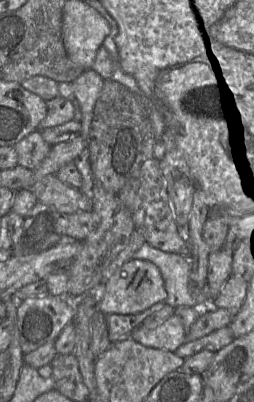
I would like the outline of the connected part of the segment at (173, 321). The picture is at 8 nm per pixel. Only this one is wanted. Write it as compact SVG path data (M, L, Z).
M172 315L154 329L136 327L130 338L146 347L175 352L186 341L186 333L182 320Z

